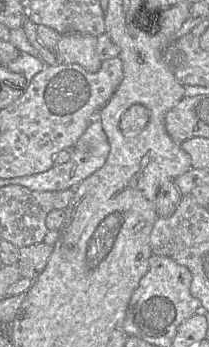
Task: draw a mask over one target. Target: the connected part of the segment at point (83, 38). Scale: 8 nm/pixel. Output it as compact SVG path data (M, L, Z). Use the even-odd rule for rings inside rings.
M82 33L61 35L55 49L64 64L78 64L88 72L96 72L101 67L95 48L97 37Z

